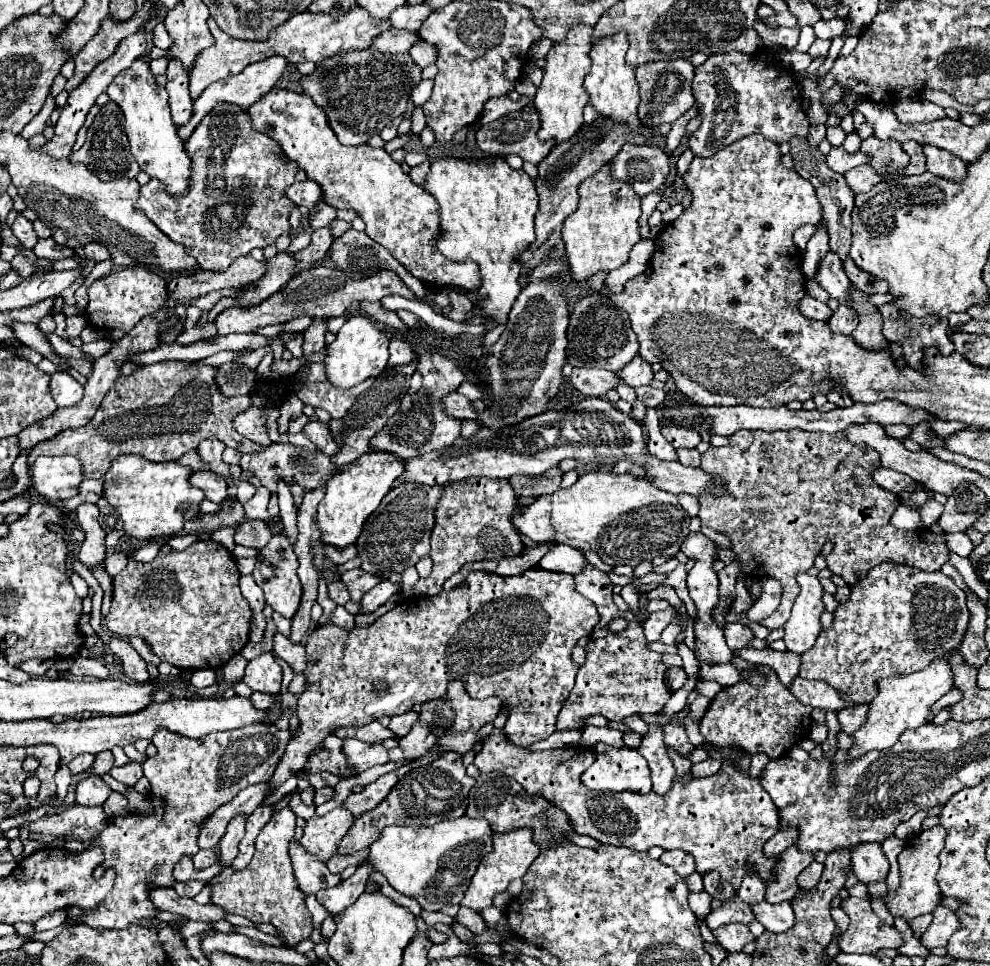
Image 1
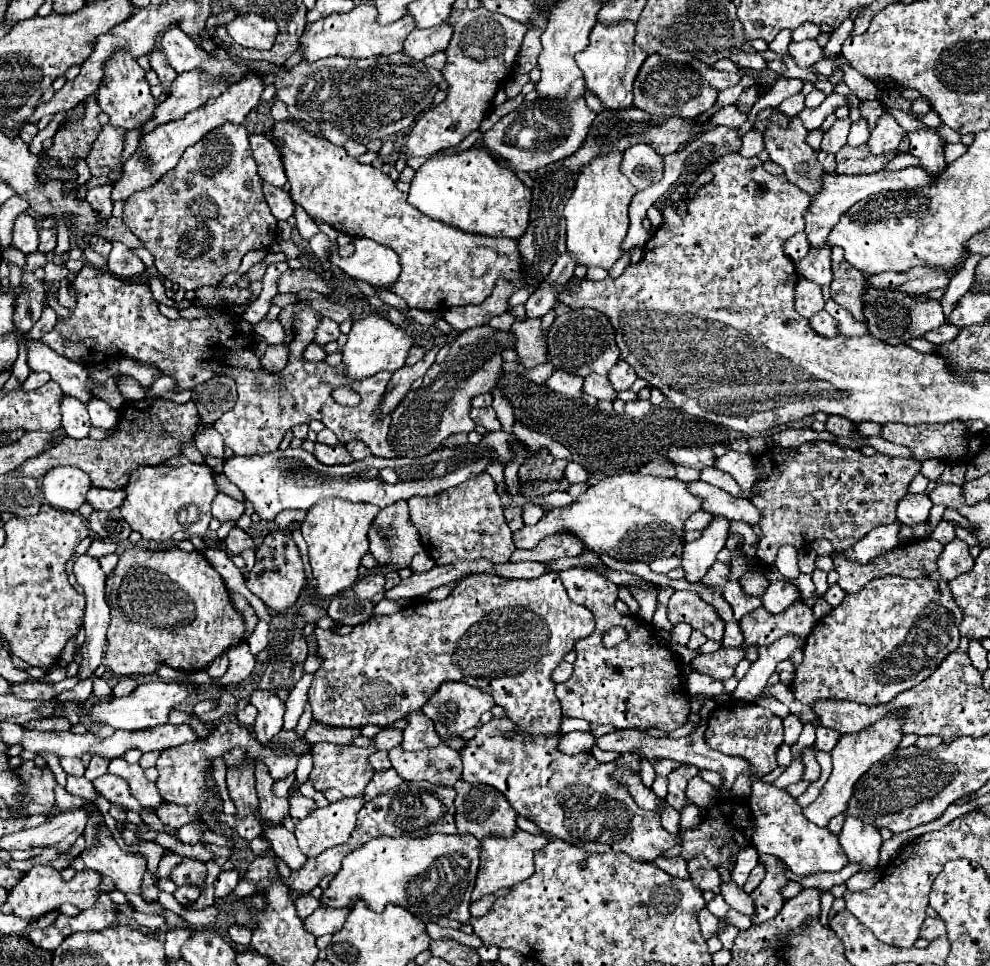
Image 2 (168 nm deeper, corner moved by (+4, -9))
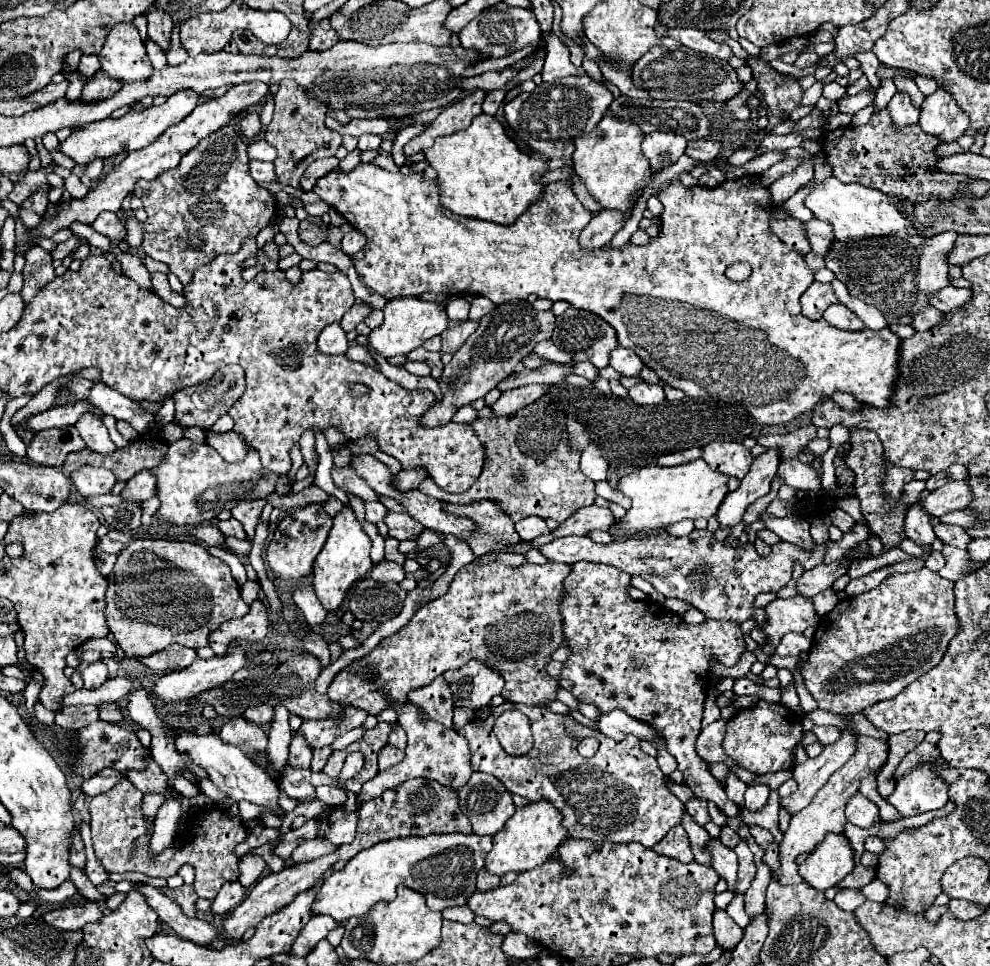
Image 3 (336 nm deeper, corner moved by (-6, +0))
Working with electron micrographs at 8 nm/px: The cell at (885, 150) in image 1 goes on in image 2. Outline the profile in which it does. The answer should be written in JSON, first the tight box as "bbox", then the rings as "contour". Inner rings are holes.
{"bbox":[867,113,905,155],"contour":[[[883,113],[881,119],[877,121],[877,127],[871,131],[867,147],[869,151],[873,151],[873,155],[887,155],[897,151],[903,135],[905,129],[893,119],[893,115]]]}

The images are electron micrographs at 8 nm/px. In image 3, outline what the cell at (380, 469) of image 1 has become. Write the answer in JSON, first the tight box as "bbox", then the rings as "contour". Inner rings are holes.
{"bbox":[313,506,373,612],"contour":[[[345,506],[343,512],[339,512],[333,518],[333,528],[329,532],[329,538],[313,566],[313,588],[327,612],[335,612],[341,606],[347,588],[371,570],[373,562],[369,558],[369,550],[371,550],[369,536],[363,532],[361,524],[357,522],[355,512],[349,506]]]}

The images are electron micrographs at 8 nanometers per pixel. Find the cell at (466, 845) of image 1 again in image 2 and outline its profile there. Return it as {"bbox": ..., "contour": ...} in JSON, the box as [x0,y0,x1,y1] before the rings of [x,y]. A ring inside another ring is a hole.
{"bbox":[321,833,481,923],"contour":[[[435,833],[429,837],[421,837],[421,839],[417,837],[415,839],[411,837],[371,839],[361,849],[351,851],[343,859],[343,867],[331,881],[329,889],[325,889],[321,903],[329,907],[351,907],[353,899],[363,899],[373,911],[383,911],[385,905],[397,903],[399,907],[405,907],[407,911],[417,915],[417,919],[421,919],[423,923],[439,921],[441,917],[455,919],[459,923],[469,923],[471,913],[467,907],[463,907],[463,899],[469,899],[469,893],[473,889],[471,881],[475,881],[477,877],[479,853],[481,853],[479,849],[481,849],[481,841],[477,841],[473,835],[461,835],[461,833],[455,833],[455,835]]]}

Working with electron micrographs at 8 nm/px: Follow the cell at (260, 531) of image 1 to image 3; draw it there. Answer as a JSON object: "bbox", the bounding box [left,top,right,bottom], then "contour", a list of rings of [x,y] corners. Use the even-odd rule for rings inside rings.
{"bbox":[217,518,245,540],"contour":[[[229,518],[229,520],[221,520],[217,522],[217,528],[221,530],[223,536],[235,536],[235,538],[241,538],[245,540],[245,532],[243,532],[243,526],[239,526],[239,522],[235,522],[235,518]]]}

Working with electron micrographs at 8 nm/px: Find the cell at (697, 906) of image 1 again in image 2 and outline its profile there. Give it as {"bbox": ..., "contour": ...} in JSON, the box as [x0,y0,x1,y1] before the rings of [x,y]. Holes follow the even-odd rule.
{"bbox":[699,907,719,939],"contour":[[[707,907],[699,913],[699,927],[701,927],[701,933],[705,939],[709,939],[717,933],[717,923],[719,923],[719,919]]]}

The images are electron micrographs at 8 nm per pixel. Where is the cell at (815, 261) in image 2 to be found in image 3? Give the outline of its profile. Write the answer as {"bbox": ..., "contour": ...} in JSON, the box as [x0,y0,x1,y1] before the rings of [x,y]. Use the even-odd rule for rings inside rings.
{"bbox":[805,220,833,256],"contour":[[[809,220],[809,222],[805,222],[805,232],[807,232],[807,240],[811,244],[811,250],[815,254],[825,256],[833,244],[833,228],[823,220]]]}

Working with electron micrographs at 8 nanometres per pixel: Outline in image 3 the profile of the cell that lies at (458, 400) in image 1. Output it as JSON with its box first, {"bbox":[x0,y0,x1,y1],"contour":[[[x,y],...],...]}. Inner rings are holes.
{"bbox":[493,384,549,416],"contour":[[[529,384],[523,388],[515,388],[509,392],[503,392],[501,398],[493,404],[493,412],[497,416],[511,416],[515,414],[519,408],[535,402],[537,398],[541,398],[543,394],[549,392],[549,384]]]}

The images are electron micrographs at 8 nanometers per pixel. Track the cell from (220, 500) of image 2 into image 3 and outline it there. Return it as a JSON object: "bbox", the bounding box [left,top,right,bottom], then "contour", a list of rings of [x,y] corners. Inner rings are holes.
{"bbox":[231,500,265,540],"contour":[[[243,500],[243,502],[239,502],[231,510],[233,512],[233,518],[243,524],[245,534],[247,534],[247,540],[253,540],[253,536],[255,536],[255,526],[259,522],[259,516],[261,516],[263,506],[265,506],[263,500]]]}

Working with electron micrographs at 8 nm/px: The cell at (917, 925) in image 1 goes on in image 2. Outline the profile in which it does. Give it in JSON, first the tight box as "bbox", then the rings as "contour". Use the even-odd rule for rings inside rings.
{"bbox":[919,917,945,941],"contour":[[[927,917],[927,919],[923,921],[923,925],[921,925],[919,935],[921,935],[923,939],[927,939],[927,941],[933,941],[933,939],[945,935],[945,923],[941,921],[941,917],[935,917],[935,919],[933,919],[933,917]]]}

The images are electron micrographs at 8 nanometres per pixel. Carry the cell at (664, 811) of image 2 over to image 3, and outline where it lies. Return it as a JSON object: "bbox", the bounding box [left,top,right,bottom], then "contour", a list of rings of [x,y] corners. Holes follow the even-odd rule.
{"bbox":[653,826,693,862],"contour":[[[675,826],[661,842],[657,842],[653,846],[653,850],[657,854],[675,858],[679,862],[693,862],[693,852],[691,852],[689,838],[687,838],[687,832],[683,830],[683,826]]]}

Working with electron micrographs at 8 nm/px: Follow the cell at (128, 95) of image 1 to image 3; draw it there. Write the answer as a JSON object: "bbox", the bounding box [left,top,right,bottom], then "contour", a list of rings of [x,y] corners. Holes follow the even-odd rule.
{"bbox":[99,22,151,82],"contour":[[[121,22],[107,34],[99,54],[101,70],[121,82],[141,82],[151,76],[145,44],[133,22]]]}

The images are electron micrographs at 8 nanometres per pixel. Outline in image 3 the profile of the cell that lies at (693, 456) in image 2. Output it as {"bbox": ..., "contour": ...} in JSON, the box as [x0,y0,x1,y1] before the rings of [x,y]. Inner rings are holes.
{"bbox":[703,442,753,480],"contour":[[[711,442],[703,448],[703,460],[707,460],[713,470],[743,480],[753,456],[739,442]]]}

